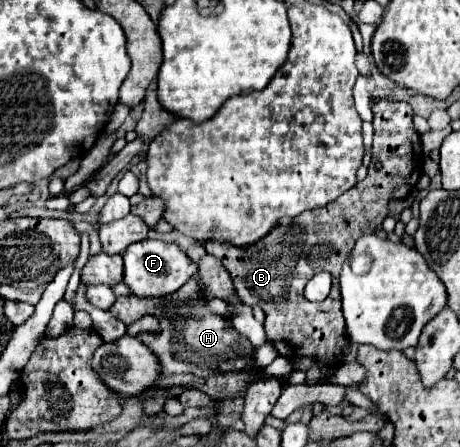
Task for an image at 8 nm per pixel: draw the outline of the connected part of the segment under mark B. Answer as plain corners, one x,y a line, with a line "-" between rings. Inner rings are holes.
373,102
373,158
365,182
353,186
329,206
303,212
291,226
275,226
265,238
249,246
229,246
207,242
205,250
219,258
229,270
239,300
247,306
261,306
265,312
267,340
289,360
313,356
329,366
341,364
341,354
349,344
341,314
339,272
353,244
363,234
373,234
387,216
391,198
407,198
423,172
421,138
413,128
413,108
407,102
-
317,272
331,272
333,286
323,302
309,302
303,296
305,284

